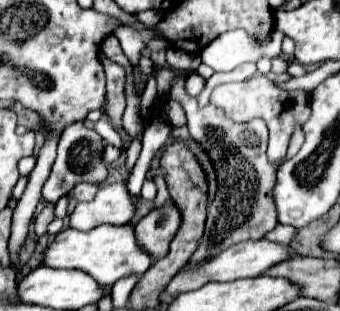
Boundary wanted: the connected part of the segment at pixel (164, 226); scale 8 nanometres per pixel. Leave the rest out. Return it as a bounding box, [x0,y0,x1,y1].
[134,203,180,259]

